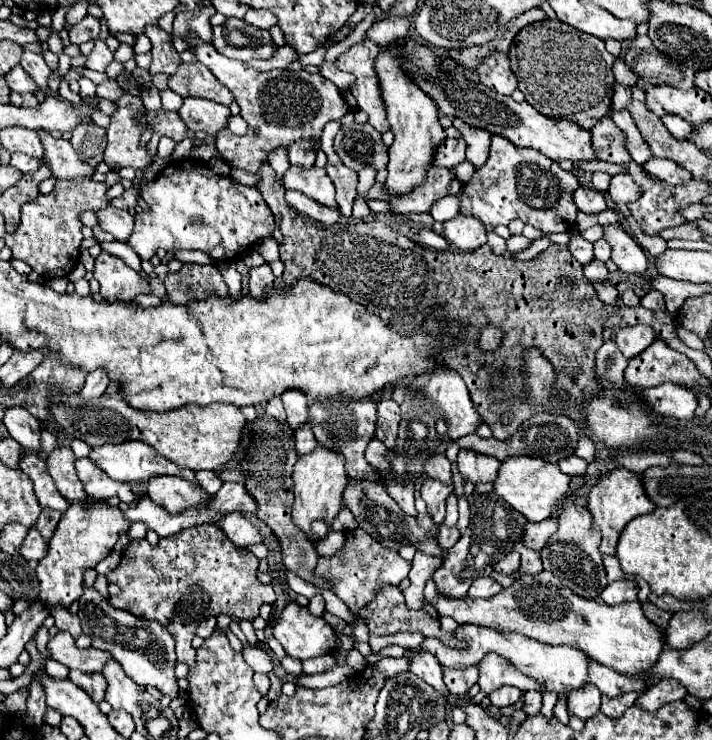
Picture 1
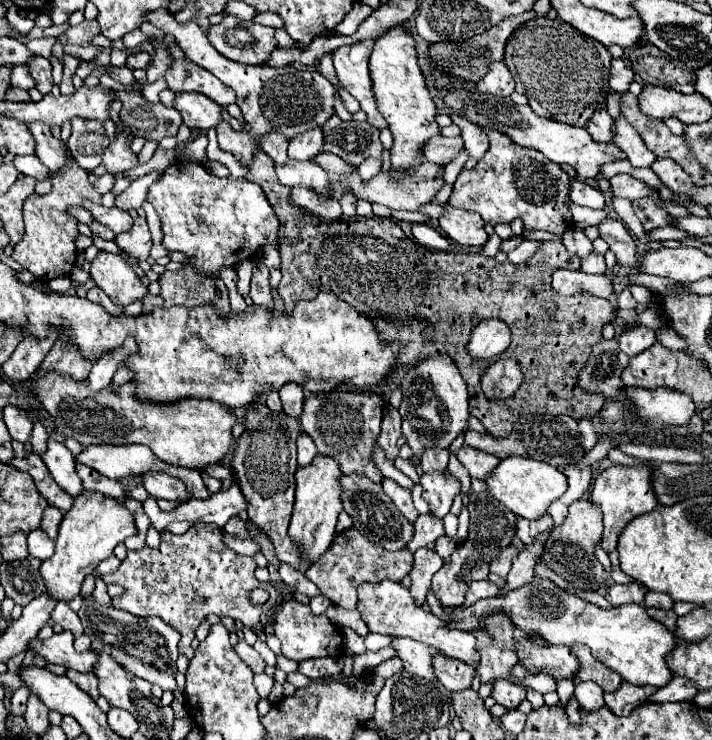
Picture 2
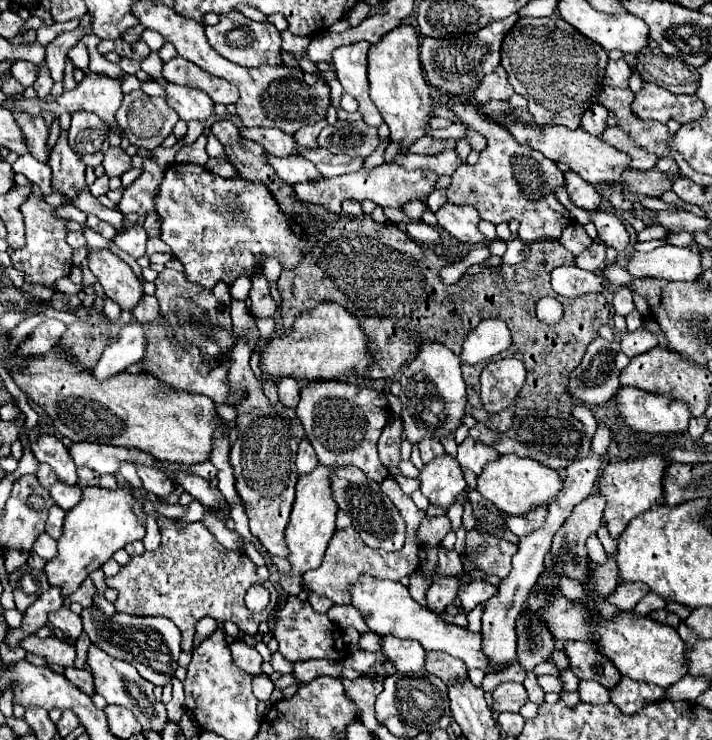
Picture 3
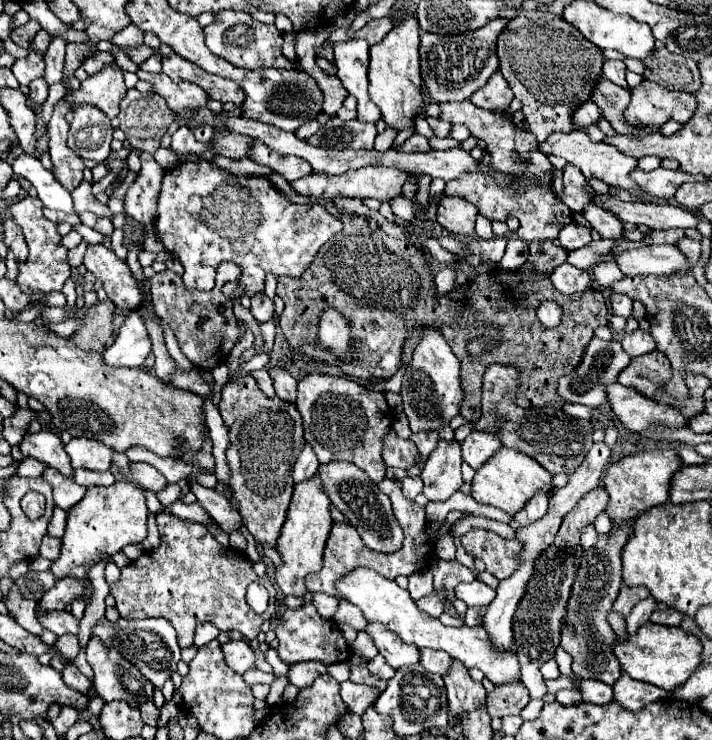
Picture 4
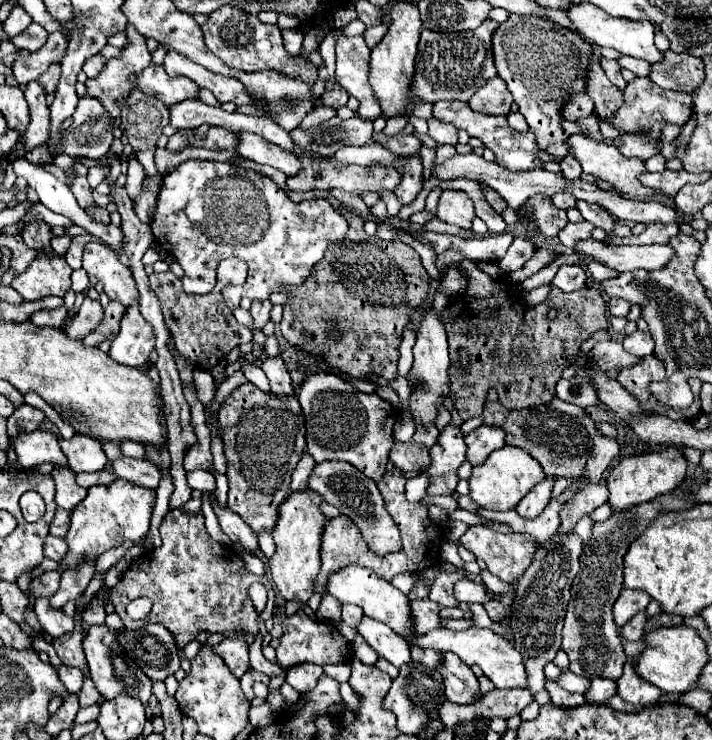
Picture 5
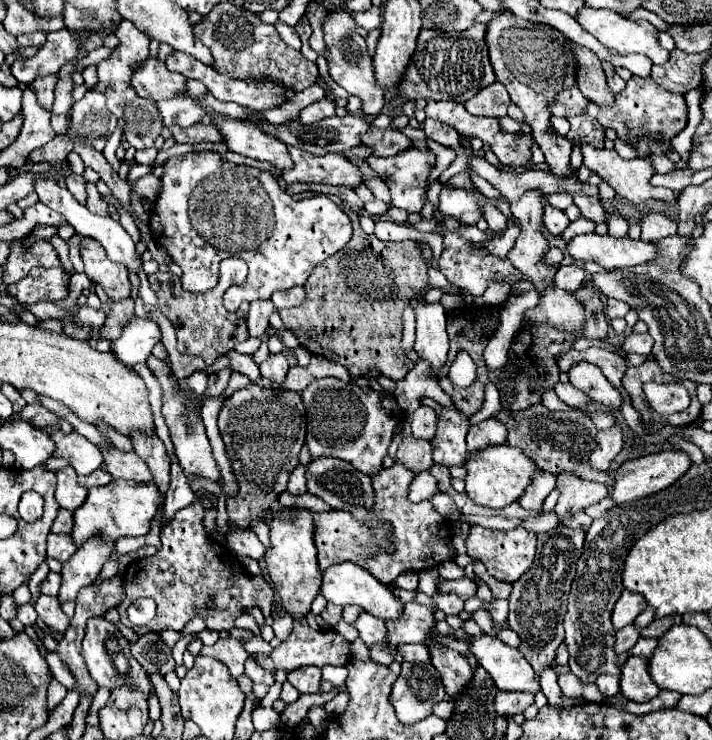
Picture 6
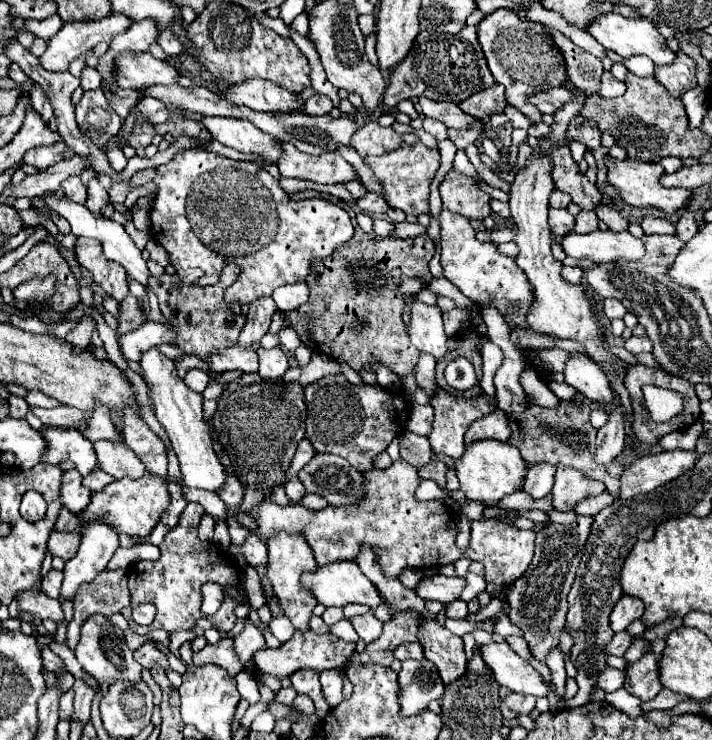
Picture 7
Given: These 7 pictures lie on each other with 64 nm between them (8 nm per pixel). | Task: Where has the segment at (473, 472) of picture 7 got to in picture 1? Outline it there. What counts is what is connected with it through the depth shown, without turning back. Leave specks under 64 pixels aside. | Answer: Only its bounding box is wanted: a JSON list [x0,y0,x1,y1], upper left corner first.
[494,456,570,522]

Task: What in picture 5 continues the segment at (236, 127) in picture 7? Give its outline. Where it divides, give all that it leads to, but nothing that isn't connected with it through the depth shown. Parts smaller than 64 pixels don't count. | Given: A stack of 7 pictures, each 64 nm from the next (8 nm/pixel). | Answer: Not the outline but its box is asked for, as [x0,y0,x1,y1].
[236,132,300,176]

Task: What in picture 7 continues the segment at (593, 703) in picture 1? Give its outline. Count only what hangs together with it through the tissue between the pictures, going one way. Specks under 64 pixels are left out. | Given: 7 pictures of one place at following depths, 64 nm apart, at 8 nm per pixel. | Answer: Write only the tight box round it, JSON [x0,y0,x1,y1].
[598,666,626,692]

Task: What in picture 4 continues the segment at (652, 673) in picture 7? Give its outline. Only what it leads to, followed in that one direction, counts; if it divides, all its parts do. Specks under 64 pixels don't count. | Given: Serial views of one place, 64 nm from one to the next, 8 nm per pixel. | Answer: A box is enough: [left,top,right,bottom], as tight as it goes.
[614,672,666,712]

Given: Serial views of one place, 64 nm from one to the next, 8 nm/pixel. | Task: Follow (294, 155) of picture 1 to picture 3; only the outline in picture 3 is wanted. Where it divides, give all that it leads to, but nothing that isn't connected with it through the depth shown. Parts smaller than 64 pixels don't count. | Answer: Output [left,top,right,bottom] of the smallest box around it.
[294,120,326,148]

